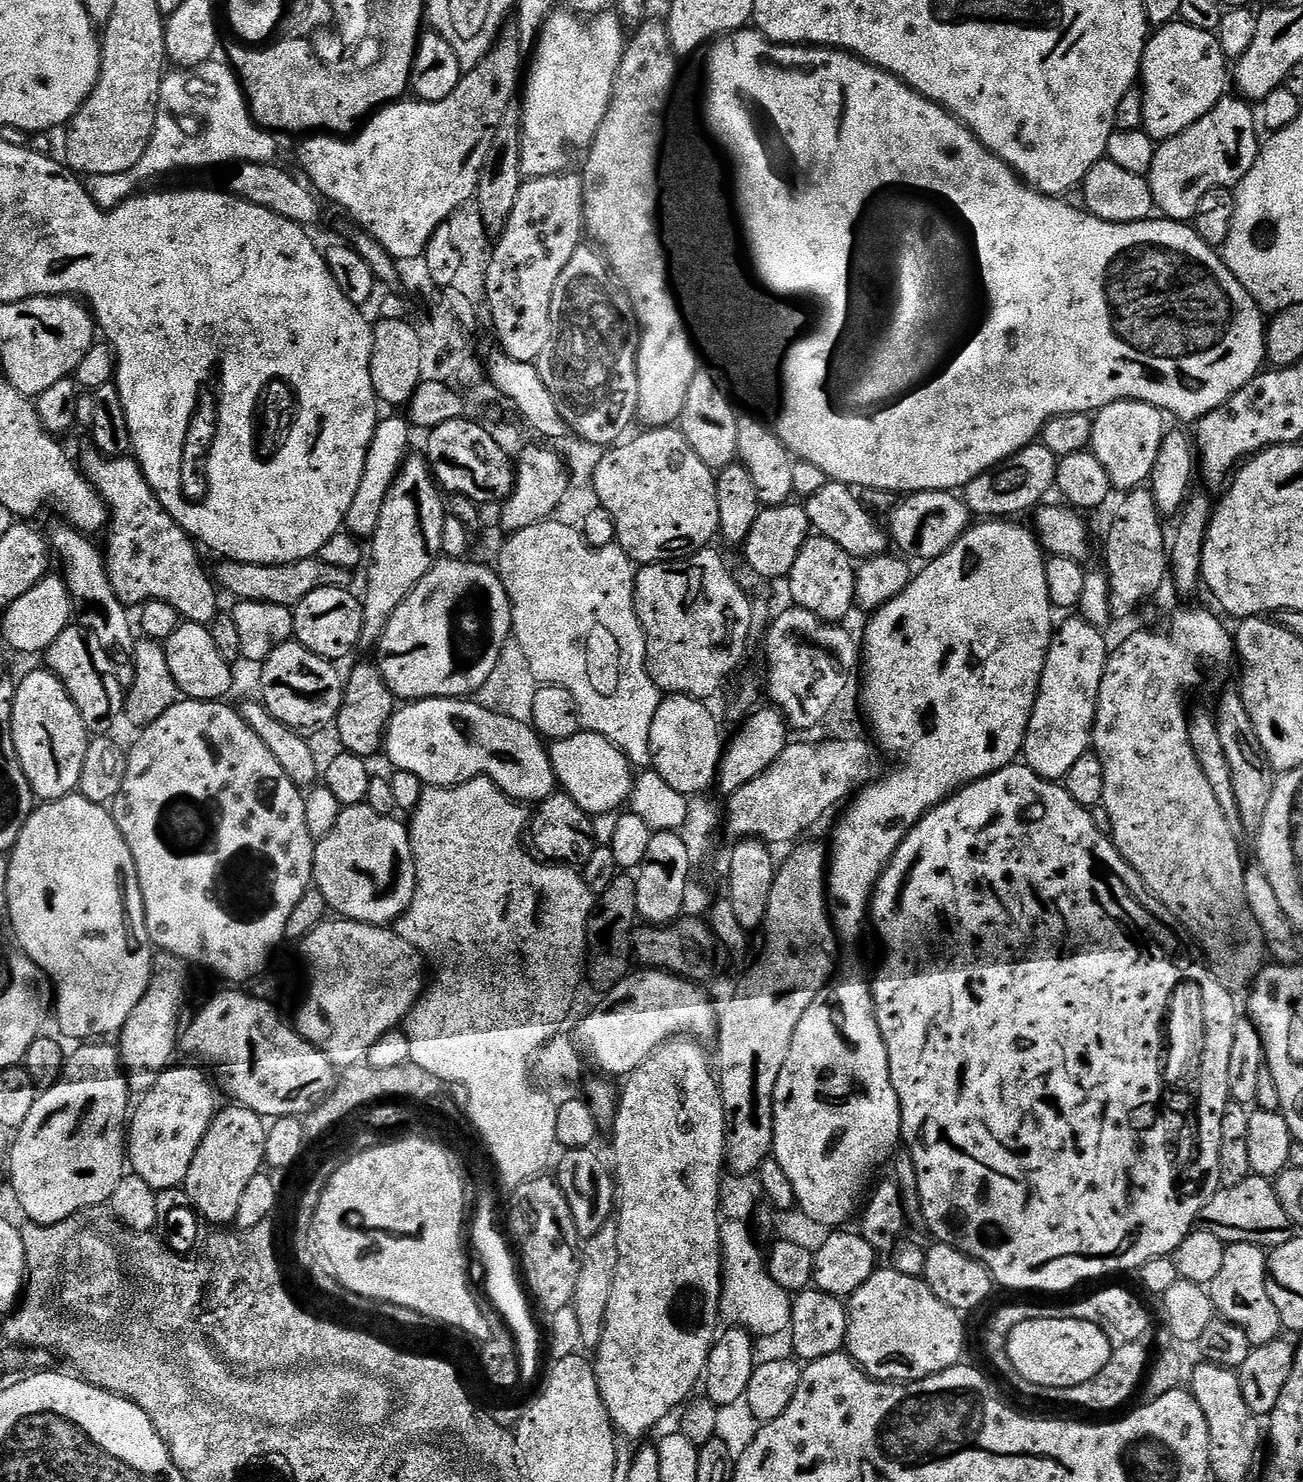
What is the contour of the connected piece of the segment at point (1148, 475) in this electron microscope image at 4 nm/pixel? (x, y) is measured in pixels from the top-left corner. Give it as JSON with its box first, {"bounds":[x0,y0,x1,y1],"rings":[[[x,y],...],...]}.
{"bounds":[1090,400,1166,494],"rings":[[[1119,400],[1092,416],[1090,451],[1098,458],[1098,462],[1102,462],[1113,489],[1121,488],[1121,493],[1127,494],[1151,481],[1166,435],[1164,420],[1165,413],[1141,400]]]}

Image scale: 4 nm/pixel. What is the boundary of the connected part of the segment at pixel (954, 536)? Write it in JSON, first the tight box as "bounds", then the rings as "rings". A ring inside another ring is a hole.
{"bounds":[890,491,970,561],"rings":[[[955,491],[917,492],[901,500],[904,501],[892,512],[890,540],[895,547],[897,544],[901,548],[899,551],[905,557],[913,561],[936,560],[946,554],[946,550],[950,550],[950,546],[954,546],[954,542],[958,542],[958,538],[970,527],[968,505]]]}

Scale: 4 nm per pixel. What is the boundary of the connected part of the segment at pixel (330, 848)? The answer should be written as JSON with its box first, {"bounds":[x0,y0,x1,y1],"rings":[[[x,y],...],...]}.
{"bounds":[312,803,416,926],"rings":[[[367,803],[341,807],[330,834],[316,841],[312,878],[314,887],[326,898],[329,909],[337,917],[354,922],[388,926],[399,920],[410,906],[416,889],[416,867],[408,838],[408,824],[395,815],[375,813]]]}

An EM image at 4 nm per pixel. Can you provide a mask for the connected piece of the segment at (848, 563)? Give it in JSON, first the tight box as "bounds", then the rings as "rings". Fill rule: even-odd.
{"bounds":[786,535,856,622],"rings":[[[809,535],[794,566],[786,578],[786,592],[791,603],[805,608],[818,618],[829,622],[844,622],[848,611],[856,604],[856,570],[853,557],[847,556],[830,538]]]}

